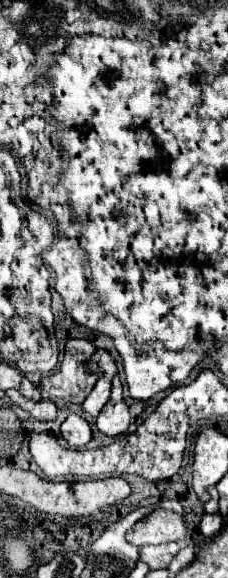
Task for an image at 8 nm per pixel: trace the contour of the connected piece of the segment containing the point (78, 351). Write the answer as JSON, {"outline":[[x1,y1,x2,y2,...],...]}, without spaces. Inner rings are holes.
{"outline":[[69,339,65,357,57,371,41,379,41,389,67,403,83,403,95,385,95,377,85,371,85,361,95,353,95,345,85,339]]}

